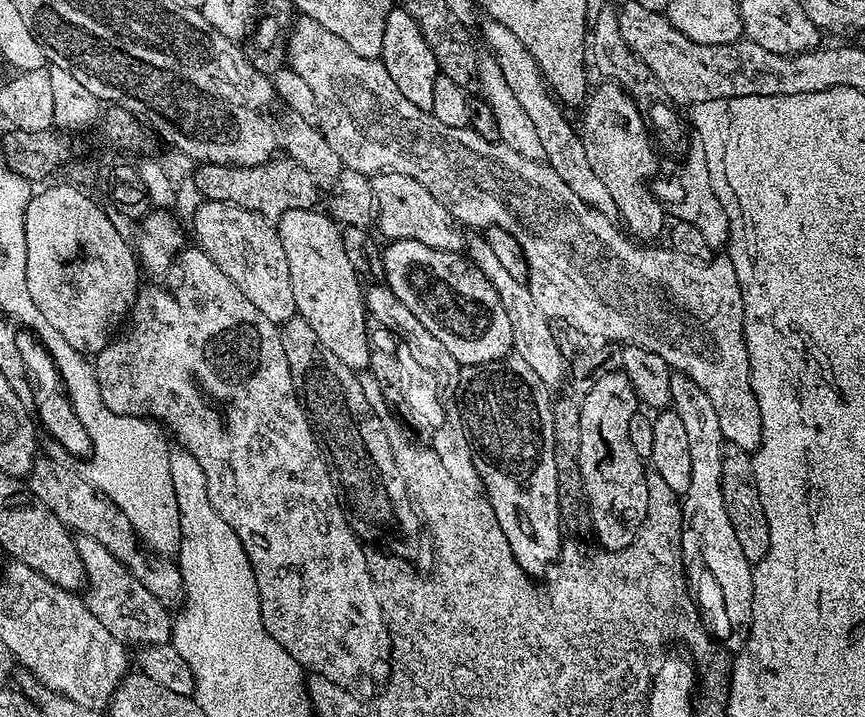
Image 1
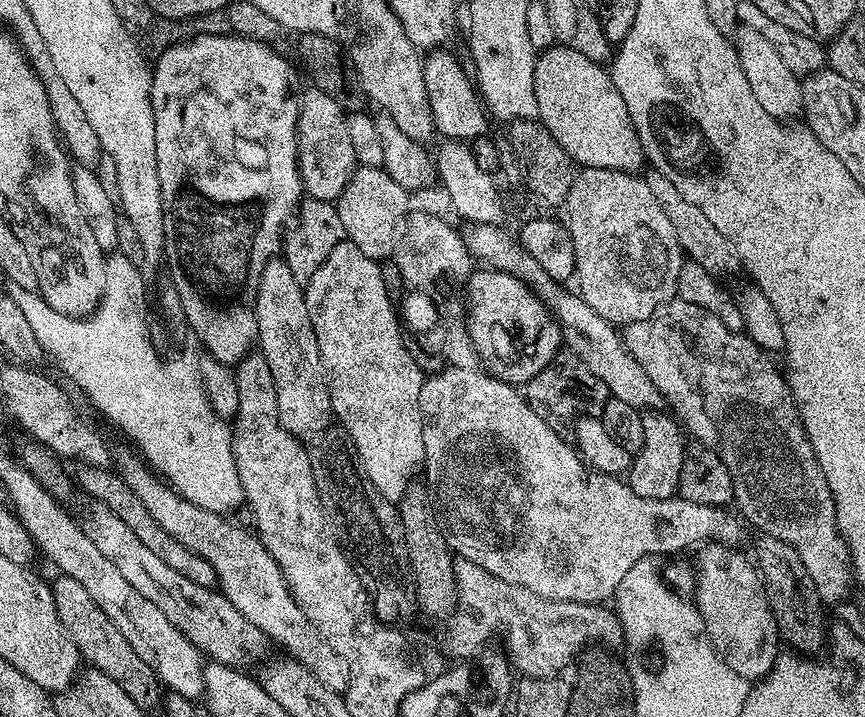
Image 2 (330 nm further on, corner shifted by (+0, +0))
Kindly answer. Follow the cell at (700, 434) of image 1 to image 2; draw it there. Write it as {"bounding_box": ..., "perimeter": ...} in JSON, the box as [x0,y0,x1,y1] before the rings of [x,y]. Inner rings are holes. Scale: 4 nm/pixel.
{"bounding_box":[694,542,782,682],"perimeter":[[[704,542],[699,545],[695,553],[696,560],[694,559],[694,603],[702,614],[702,622],[706,622],[708,637],[722,662],[726,662],[726,666],[730,666],[734,674],[742,674],[742,678],[755,682],[776,667],[776,651],[782,648],[782,641],[764,593],[764,581],[761,580],[755,563],[749,557],[747,560],[740,550],[739,547],[717,542]]]}

